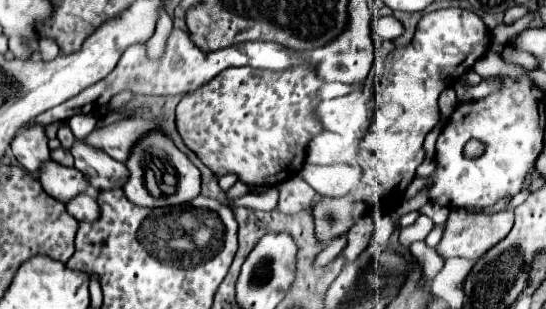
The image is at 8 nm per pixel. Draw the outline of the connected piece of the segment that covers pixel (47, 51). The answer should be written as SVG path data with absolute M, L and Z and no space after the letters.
M49 38L39 40L39 56L41 56L41 60L53 60L57 54L59 54L59 46L53 40L49 40Z

